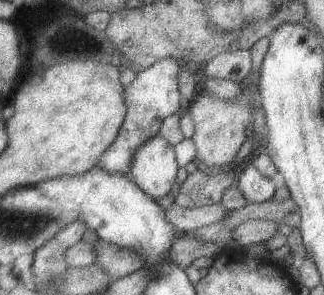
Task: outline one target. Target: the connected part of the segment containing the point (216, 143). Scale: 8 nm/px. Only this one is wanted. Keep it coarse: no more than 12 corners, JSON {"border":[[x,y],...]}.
{"border":[[199,95],[194,159],[232,165],[254,117],[249,97]]}

